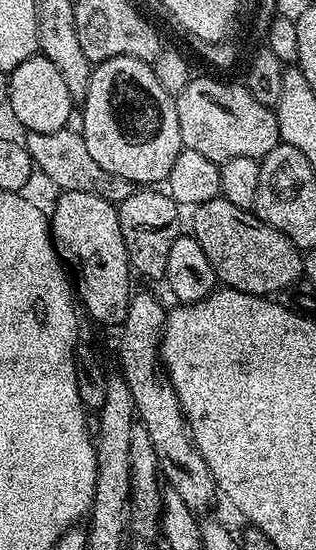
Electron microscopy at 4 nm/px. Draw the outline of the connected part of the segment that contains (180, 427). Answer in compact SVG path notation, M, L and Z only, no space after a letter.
M133 292L126 319L119 330L119 372L133 395L135 416L144 423L151 442L154 443L159 476L166 482L167 488L178 491L178 496L182 503L186 503L186 507L190 507L197 515L204 515L218 498L218 490L206 459L202 459L196 442L192 440L188 418L184 416L178 395L160 363L160 334L164 331L165 316L165 306L160 306L160 301L154 294Z

